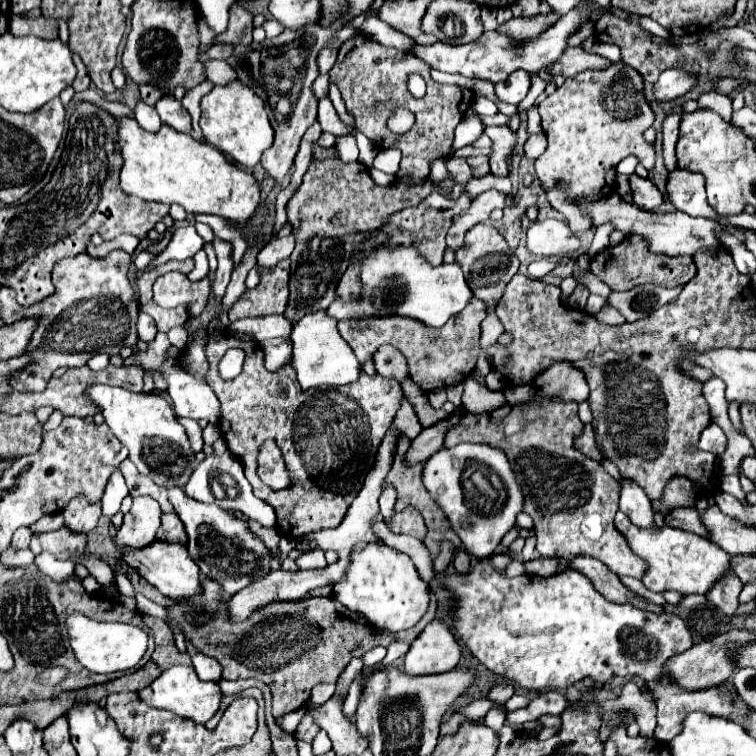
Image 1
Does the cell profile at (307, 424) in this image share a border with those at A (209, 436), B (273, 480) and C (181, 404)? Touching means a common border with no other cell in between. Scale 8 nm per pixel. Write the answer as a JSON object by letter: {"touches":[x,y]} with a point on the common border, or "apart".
{"A":{"touches":[220,429]},"B":{"touches":[284,466]},"C":{"touches":[216,396]}}

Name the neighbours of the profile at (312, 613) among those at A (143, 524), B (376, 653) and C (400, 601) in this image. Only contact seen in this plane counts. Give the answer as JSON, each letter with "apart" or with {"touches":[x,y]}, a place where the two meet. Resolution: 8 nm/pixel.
{"A":"apart","B":{"touches":[373,647]},"C":{"touches":[357,613]}}

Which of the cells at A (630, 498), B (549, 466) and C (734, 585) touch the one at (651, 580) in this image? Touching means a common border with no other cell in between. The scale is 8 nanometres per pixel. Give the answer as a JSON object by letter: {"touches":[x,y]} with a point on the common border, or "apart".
{"A":{"touches":[634,523]},"B":{"touches":[630,547]},"C":{"touches":[718,582]}}

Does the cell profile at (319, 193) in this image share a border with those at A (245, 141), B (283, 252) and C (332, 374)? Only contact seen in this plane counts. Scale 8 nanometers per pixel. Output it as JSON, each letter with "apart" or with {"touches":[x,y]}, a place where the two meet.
{"A":"apart","B":{"touches":[294,244]},"C":{"touches":[309,312]}}

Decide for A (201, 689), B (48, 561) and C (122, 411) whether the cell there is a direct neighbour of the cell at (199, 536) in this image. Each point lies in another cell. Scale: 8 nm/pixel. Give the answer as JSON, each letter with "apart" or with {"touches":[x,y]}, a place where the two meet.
{"A":"apart","B":"apart","C":{"touches":[175,486]}}

